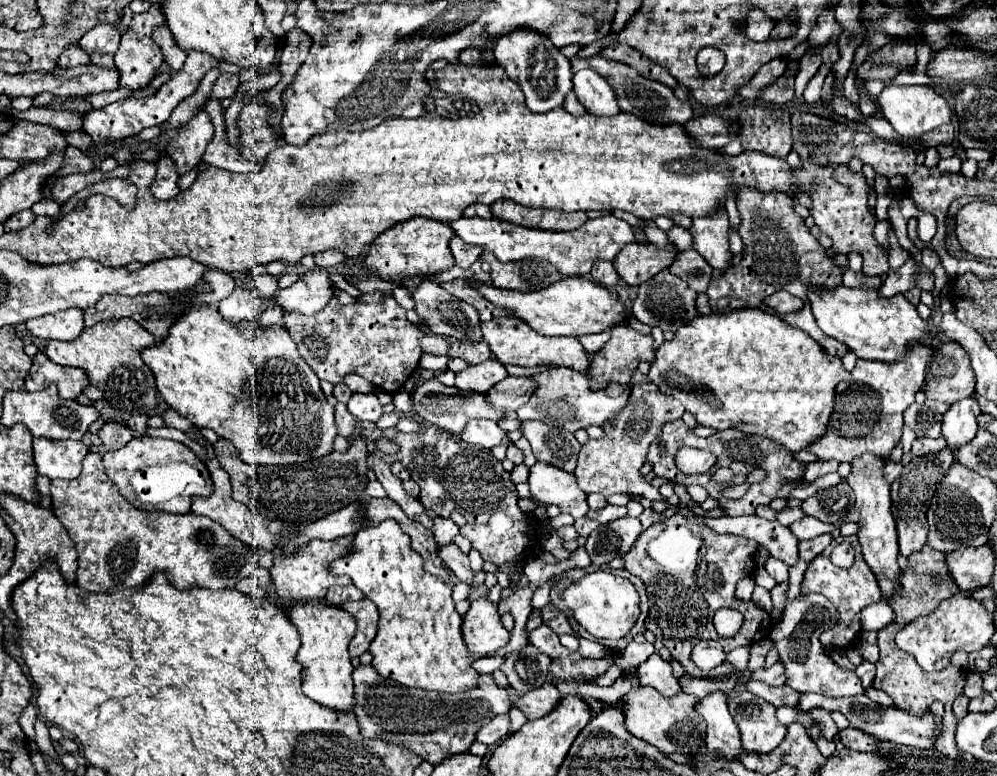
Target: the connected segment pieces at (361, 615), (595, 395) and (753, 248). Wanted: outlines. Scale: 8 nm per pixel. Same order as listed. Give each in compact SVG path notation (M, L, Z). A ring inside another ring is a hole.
M369 599L347 601L343 605L343 609L347 613L351 613L353 619L355 619L355 623L357 623L357 633L355 633L353 641L349 643L349 655L351 657L361 657L369 649L373 637L377 635L379 611L377 611L375 603L369 601Z
M551 367L539 375L533 375L537 381L537 389L531 395L529 403L517 409L517 417L521 421L537 419L543 423L553 423L553 427L565 427L565 431L575 433L577 429L587 429L589 425L599 425L603 427L613 419L617 413L625 409L625 403L629 401L631 387L629 385L619 385L619 383L609 383L605 389L591 389L589 387L589 371L575 371L569 367Z
M747 187L737 195L737 209L741 213L739 235L745 245L743 261L739 263L741 273L737 273L737 279L715 279L713 283L709 283L707 297L711 309L715 313L723 313L741 307L763 307L761 303L765 297L783 289L791 295L797 295L805 303L803 311L783 315L783 319L789 325L807 331L829 355L845 357L849 349L845 349L843 343L837 343L837 339L829 339L829 335L825 335L817 327L807 299L807 293L815 287L825 287L825 289L839 287L841 271L833 263L833 273L831 273L831 259L825 255L825 249L819 245L819 241L809 233L803 219L793 211L793 197L779 191L761 193Z

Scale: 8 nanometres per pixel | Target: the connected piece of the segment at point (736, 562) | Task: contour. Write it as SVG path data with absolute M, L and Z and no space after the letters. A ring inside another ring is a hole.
M673 515L645 529L631 551L623 555L625 569L637 575L649 593L649 617L645 627L655 633L657 639L671 651L673 659L683 663L691 661L691 649L701 639L715 639L723 645L725 653L747 647L769 637L773 627L767 611L755 607L751 601L739 601L735 597L737 581L751 575L755 569L753 555L757 543L737 535L721 535L699 521L687 521L681 515ZM719 607L731 607L745 615L745 623L735 637L719 637L713 627L713 615Z

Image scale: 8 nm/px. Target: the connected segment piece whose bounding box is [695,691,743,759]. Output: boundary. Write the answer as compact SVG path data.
M725 691L709 693L707 697L697 701L695 711L707 723L705 745L709 749L717 749L727 759L735 759L741 753L743 745L739 739L737 723L733 721L727 707L727 693Z

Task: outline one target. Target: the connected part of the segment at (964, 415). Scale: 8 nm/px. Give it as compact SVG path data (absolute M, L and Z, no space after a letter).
M975 397L961 399L953 403L943 415L943 437L949 447L959 449L969 443L977 433L977 417L981 415L979 403Z

